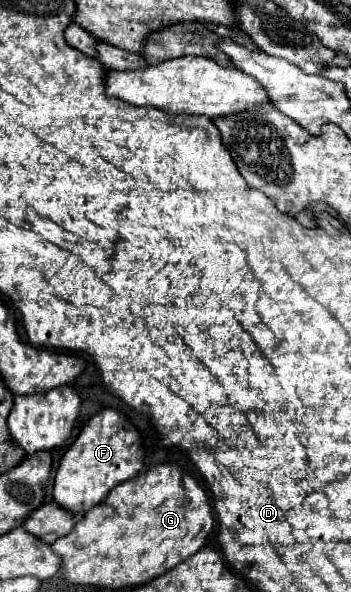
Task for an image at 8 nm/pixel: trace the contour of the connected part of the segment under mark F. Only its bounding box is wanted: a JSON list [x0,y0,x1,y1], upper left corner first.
[53,409,143,515]

